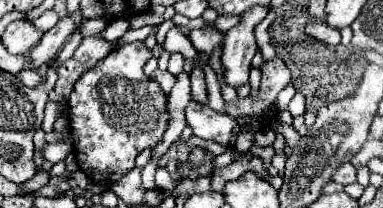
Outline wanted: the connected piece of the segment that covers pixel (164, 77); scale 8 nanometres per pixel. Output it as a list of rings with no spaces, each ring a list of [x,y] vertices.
[[[156,70],[156,72],[154,72],[154,80],[162,86],[162,90],[164,90],[164,94],[166,94],[166,96],[170,94],[172,86],[176,84],[176,76],[172,76],[170,72],[160,72],[160,70]]]

